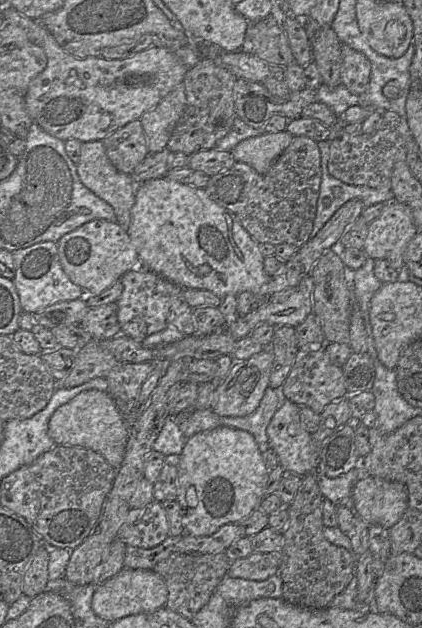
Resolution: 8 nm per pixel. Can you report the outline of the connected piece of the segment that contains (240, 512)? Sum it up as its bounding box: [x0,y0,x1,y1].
[176,426,269,536]

